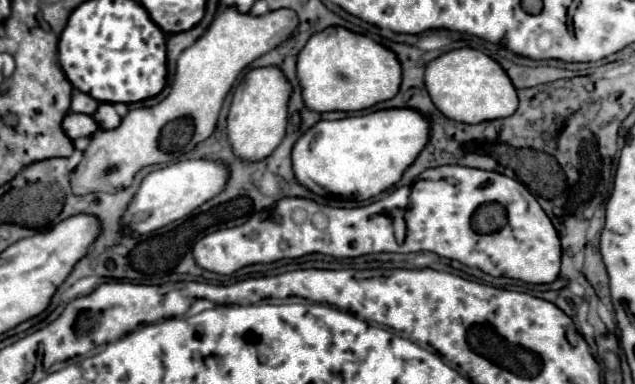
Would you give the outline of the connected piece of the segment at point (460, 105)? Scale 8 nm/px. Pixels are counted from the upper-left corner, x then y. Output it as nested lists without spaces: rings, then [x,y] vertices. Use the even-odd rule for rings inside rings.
[[[463,47],[433,59],[425,69],[425,87],[435,107],[449,119],[459,123],[483,123],[491,119],[509,117],[517,109],[517,91],[501,69],[485,53]]]

